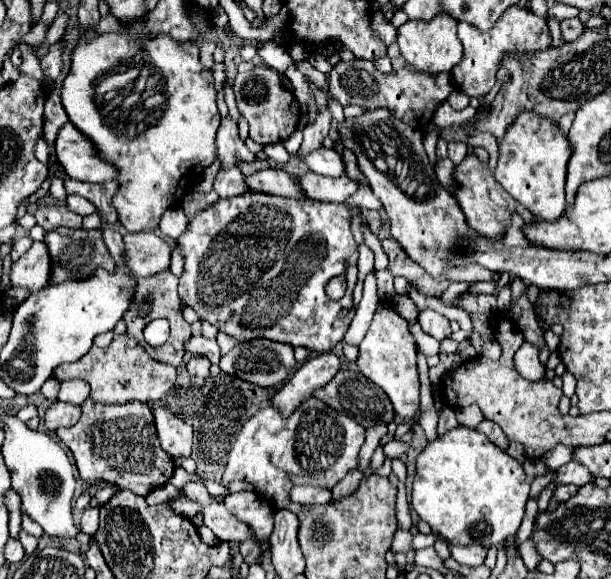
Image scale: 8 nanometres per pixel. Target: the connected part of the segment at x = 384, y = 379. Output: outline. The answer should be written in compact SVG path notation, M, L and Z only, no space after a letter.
M385 302L379 304L373 322L359 344L357 356L359 372L375 382L391 400L395 412L403 418L411 418L419 408L419 378L415 366L415 340L407 328L407 320L395 314Z

